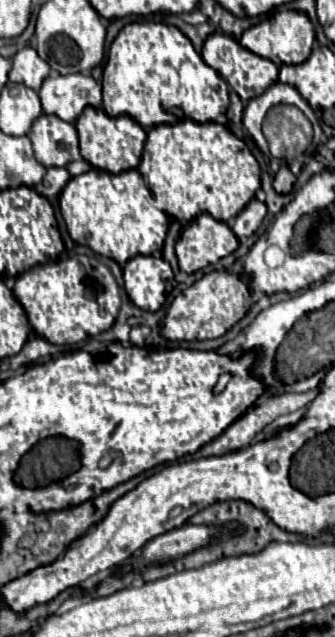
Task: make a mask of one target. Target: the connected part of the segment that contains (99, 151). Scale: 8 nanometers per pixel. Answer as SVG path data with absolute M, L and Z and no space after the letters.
M86 107L76 121L76 129L80 135L80 153L82 157L98 169L108 173L122 173L126 169L136 169L140 163L140 155L146 141L146 131L130 117L110 117L102 109Z

